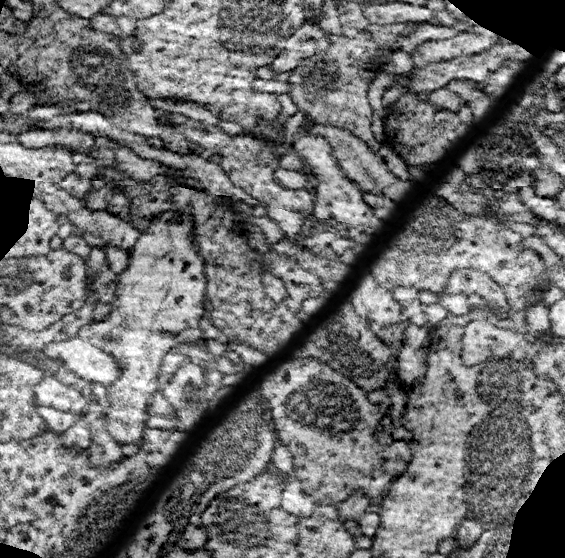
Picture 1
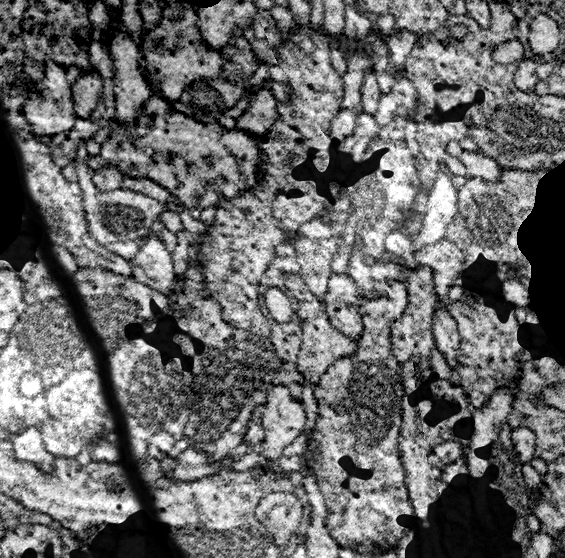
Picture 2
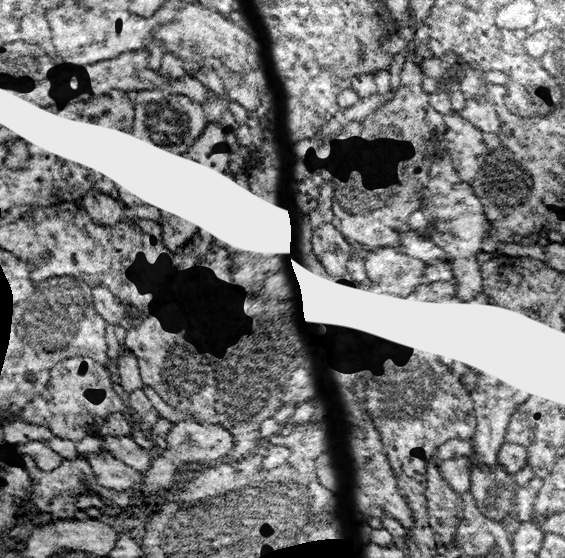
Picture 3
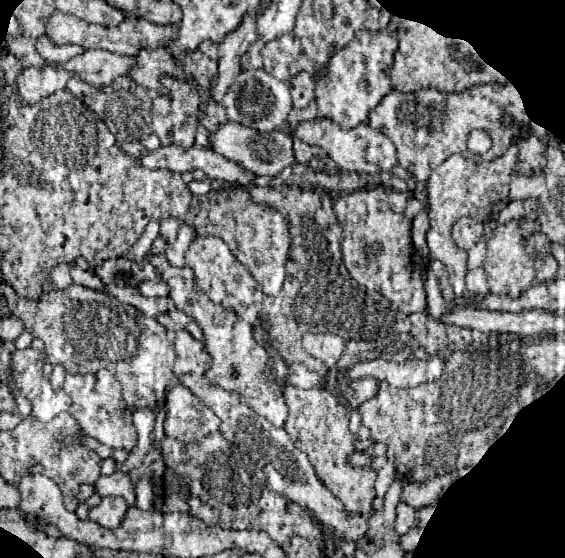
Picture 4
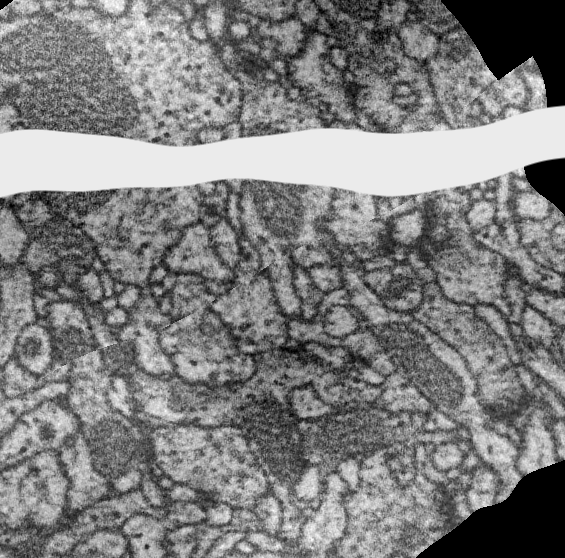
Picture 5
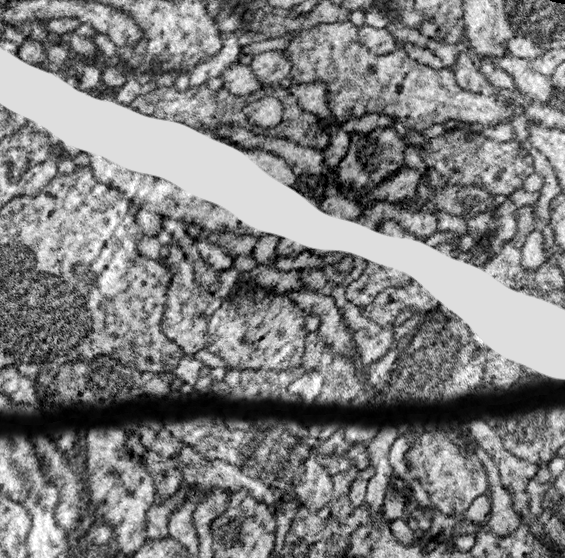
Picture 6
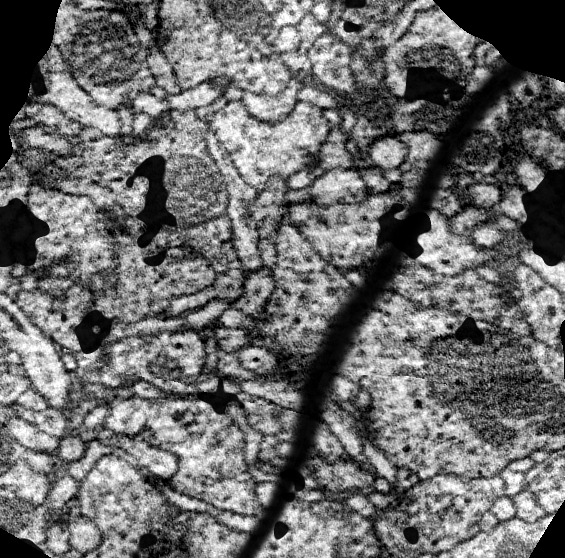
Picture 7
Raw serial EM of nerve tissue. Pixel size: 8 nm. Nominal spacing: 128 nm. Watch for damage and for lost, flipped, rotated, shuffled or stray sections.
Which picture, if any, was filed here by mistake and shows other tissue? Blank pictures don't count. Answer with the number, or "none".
none

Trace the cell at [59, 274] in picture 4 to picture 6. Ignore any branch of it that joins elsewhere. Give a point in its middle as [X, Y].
[147, 245]

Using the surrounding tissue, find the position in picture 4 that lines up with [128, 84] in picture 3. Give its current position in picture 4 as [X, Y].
[245, 49]

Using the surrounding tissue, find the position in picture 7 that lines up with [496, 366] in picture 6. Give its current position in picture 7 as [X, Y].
[85, 182]

